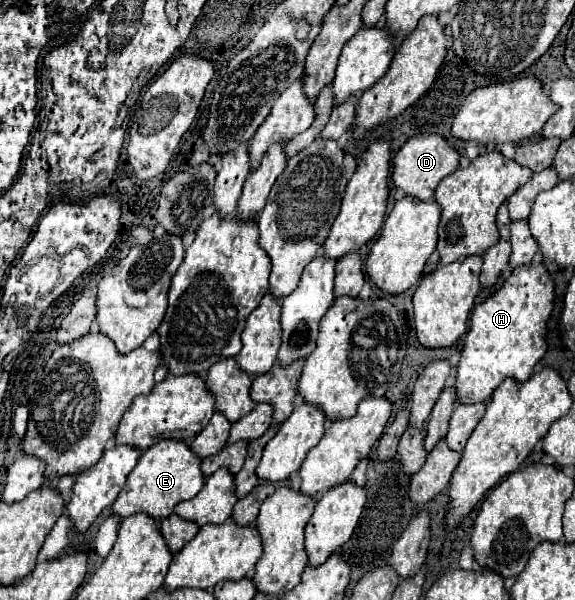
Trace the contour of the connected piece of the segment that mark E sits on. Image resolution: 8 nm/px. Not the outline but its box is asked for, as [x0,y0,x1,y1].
[112,439,204,521]

